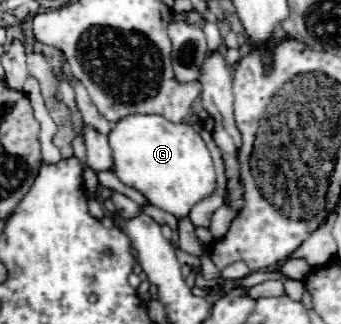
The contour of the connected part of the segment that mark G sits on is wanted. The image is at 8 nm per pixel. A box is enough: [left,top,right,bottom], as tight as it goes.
[109,115,215,219]

